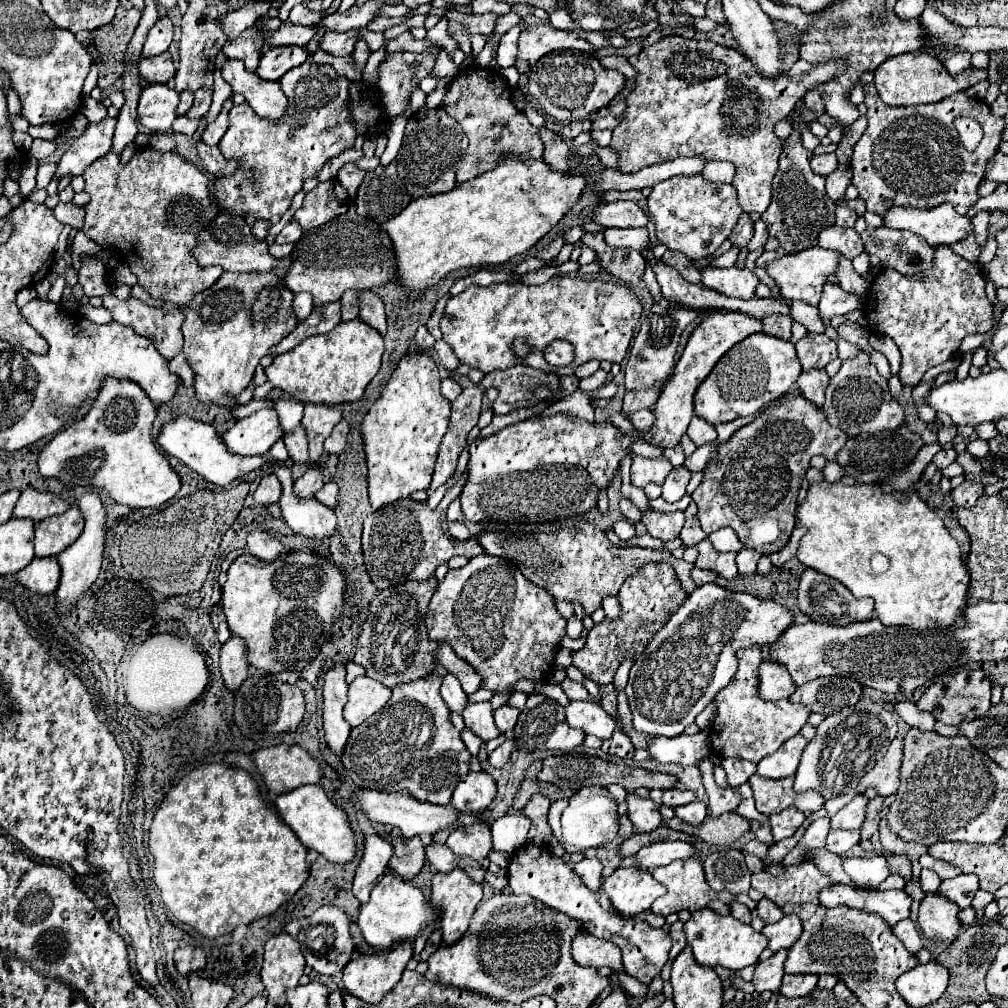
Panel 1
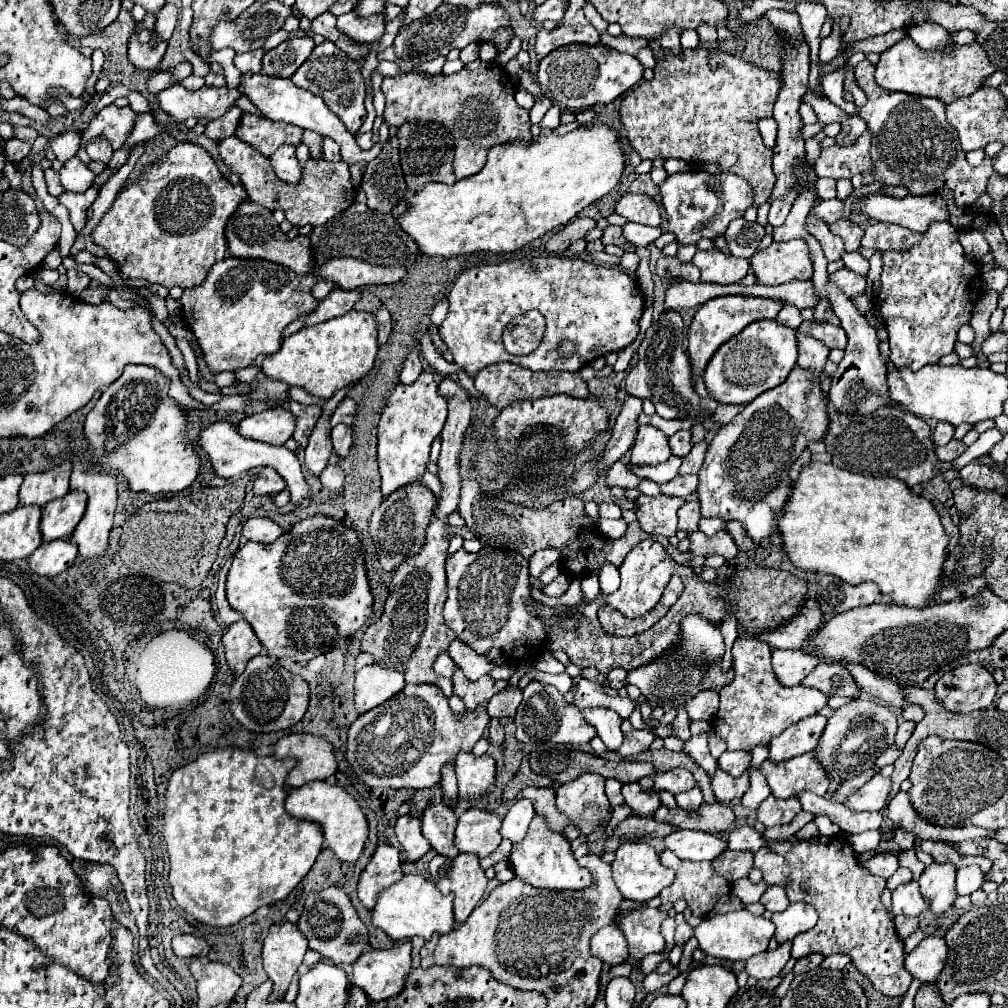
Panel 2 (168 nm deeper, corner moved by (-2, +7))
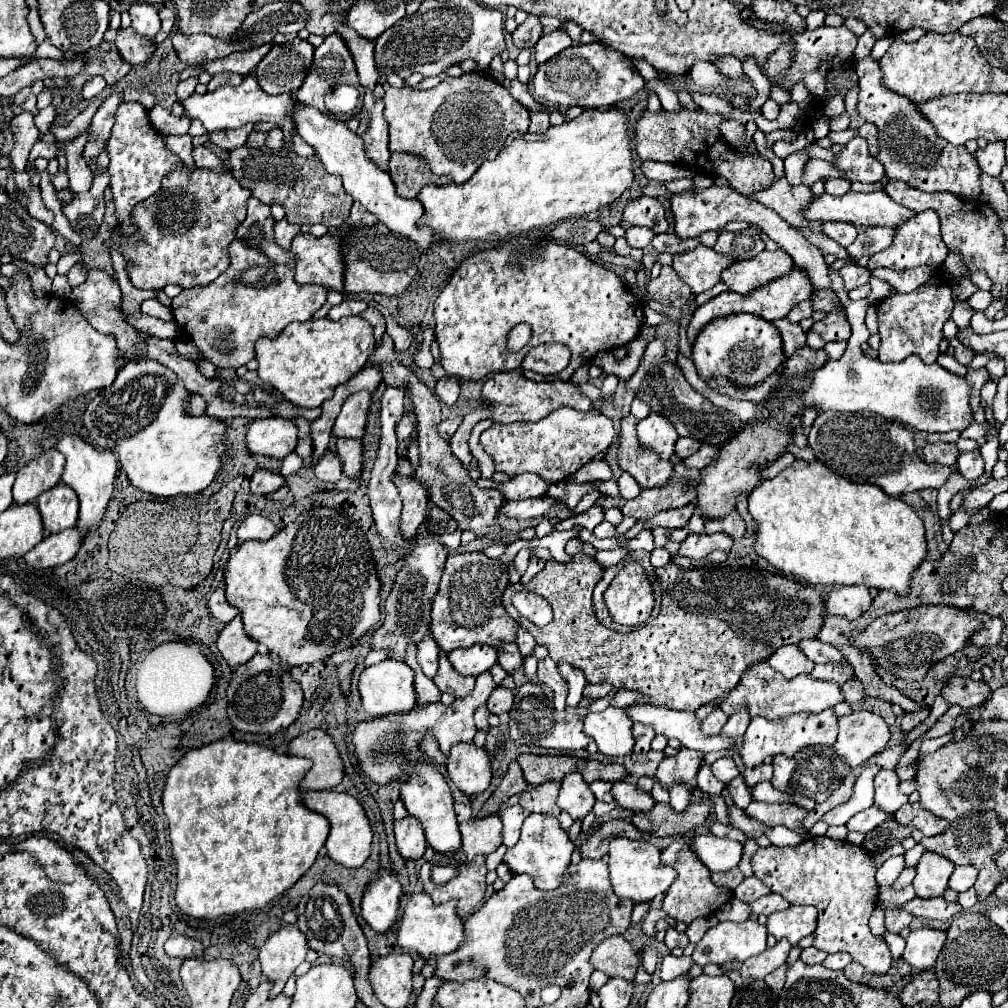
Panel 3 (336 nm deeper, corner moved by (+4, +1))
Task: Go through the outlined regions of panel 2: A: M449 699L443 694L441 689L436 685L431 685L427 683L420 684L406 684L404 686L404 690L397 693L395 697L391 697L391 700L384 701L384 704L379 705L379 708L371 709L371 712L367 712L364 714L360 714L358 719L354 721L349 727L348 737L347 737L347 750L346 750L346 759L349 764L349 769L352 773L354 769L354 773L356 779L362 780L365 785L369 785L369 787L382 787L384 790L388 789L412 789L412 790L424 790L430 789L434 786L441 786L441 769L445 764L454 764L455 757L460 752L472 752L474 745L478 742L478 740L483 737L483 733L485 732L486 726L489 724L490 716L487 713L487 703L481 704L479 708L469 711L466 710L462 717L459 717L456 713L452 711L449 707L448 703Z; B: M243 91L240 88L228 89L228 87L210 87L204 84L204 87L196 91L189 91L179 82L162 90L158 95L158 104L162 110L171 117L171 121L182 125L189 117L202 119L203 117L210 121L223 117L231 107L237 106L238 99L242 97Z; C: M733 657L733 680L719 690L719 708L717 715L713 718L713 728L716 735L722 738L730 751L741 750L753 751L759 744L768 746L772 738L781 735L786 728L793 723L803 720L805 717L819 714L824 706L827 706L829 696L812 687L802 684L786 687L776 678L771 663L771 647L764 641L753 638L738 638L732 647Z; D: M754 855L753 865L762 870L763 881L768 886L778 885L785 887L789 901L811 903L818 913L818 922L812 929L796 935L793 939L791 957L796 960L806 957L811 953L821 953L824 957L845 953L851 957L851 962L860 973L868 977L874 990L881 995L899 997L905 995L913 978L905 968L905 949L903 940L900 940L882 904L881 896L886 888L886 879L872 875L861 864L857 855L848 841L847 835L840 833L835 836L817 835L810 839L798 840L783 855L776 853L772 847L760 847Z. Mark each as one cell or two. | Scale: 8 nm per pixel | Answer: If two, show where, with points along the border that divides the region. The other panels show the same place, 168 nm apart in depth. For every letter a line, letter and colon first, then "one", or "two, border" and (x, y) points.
A: one
B: one
C: one
D: one

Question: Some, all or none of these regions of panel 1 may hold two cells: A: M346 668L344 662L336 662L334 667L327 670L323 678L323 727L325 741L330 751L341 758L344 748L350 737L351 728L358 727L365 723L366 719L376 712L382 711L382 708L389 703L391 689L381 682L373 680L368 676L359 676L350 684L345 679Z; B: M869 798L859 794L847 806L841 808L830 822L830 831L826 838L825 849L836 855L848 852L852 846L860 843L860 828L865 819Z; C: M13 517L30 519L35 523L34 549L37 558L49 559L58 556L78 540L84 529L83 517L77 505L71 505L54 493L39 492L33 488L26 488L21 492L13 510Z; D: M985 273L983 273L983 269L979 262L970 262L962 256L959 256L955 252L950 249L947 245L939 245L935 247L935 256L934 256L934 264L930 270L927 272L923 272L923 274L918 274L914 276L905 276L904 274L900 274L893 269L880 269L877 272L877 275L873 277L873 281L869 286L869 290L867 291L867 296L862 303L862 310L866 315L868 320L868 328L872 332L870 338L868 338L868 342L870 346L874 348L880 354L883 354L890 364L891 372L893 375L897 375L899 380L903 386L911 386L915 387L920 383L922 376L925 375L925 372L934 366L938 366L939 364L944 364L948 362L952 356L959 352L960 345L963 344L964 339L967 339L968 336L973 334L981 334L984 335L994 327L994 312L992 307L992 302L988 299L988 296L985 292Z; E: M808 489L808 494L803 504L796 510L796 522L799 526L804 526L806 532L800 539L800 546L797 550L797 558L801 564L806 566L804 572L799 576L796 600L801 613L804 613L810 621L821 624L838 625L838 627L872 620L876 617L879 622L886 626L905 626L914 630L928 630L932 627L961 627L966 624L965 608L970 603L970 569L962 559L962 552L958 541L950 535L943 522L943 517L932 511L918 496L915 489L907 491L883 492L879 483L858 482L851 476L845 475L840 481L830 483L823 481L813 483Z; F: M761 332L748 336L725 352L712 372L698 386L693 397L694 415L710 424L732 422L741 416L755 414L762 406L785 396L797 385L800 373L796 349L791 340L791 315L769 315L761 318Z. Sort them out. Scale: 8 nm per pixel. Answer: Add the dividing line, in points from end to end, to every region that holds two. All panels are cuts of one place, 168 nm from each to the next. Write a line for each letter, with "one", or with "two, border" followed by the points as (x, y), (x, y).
A: two, border (349, 684), (346, 701), (342, 708), (342, 717), (351, 727)
B: two, border (858, 830), (833, 829), (830, 831)
C: two, border (71, 505), (62, 513), (50, 515), (42, 519), (37, 525)
D: two, border (872, 333), (887, 335), (898, 348), (900, 355), (898, 373)
E: two, border (807, 568), (812, 567), (837, 579), (856, 597), (869, 596), (874, 601), (875, 616)
F: two, border (761, 332), (763, 331), (766, 334), (788, 341)

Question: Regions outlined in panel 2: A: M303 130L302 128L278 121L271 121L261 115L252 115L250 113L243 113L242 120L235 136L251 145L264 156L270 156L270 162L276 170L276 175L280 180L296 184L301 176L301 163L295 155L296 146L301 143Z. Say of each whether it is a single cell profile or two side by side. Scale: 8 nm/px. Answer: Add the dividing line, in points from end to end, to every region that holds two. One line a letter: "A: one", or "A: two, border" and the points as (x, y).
A: two, border (295, 146), (288, 143), (282, 144), (270, 156)

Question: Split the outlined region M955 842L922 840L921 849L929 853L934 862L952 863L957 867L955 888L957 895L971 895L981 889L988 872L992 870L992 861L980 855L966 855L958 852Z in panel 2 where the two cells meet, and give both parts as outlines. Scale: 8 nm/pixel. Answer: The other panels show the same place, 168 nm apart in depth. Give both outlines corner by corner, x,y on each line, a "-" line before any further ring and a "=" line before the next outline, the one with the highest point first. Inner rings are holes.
922,840
921,849
924,853
929,853
934,862
952,863
957,868
976,864
980,866
982,874
988,876
988,872
992,870
992,861
980,855
966,855
958,852
955,842
=
972,864
962,868
957,868
955,877
955,888
957,895
971,895
974,891
981,889
982,883
984,883
986,876
982,874
982,870
979,865

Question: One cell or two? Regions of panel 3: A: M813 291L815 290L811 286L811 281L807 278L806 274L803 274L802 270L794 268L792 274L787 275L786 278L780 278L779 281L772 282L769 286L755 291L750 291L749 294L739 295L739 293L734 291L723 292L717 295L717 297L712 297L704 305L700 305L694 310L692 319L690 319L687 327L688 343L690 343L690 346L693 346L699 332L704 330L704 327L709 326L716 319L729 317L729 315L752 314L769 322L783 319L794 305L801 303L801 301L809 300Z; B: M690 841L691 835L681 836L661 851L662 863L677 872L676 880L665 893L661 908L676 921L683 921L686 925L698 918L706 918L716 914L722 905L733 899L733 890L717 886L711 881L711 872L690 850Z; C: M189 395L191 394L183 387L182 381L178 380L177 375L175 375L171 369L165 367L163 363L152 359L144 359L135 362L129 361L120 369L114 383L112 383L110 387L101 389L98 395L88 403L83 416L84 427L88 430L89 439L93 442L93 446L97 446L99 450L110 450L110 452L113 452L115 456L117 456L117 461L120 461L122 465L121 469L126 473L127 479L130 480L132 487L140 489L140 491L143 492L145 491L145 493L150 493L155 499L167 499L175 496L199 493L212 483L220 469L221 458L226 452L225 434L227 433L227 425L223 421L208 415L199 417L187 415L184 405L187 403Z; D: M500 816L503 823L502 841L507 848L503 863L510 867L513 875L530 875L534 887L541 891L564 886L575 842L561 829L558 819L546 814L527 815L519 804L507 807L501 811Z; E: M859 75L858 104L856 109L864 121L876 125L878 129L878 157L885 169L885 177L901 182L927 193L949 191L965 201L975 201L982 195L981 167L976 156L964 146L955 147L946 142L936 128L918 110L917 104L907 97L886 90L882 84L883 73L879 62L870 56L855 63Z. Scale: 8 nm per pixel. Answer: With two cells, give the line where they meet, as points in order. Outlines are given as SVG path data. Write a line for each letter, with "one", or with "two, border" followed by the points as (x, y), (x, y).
A: one
B: one
C: one
D: two, border (527, 815), (521, 824), (518, 840), (507, 848)
E: one

